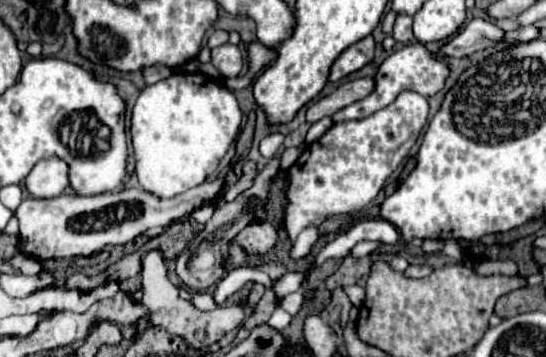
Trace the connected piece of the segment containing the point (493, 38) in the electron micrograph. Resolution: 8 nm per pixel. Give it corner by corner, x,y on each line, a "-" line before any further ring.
472,19
458,35
452,37
448,45
442,47
442,53
446,57
466,57
476,51
484,51
498,45
502,37
504,29
500,29
496,23
484,19

